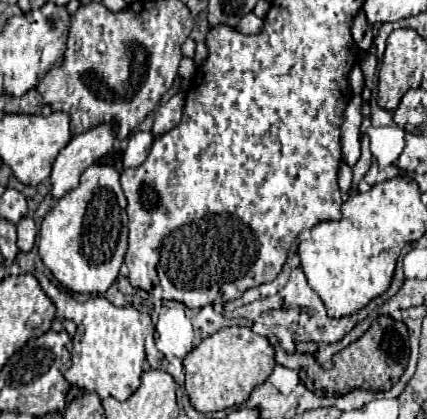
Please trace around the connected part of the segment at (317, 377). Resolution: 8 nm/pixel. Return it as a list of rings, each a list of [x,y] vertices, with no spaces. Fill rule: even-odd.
[[[379,316],[373,320],[371,328],[345,350],[333,356],[333,366],[329,370],[321,368],[311,354],[290,354],[284,351],[274,336],[269,341],[275,347],[275,360],[277,364],[291,368],[299,374],[301,382],[317,396],[335,398],[349,394],[351,390],[373,390],[373,392],[387,392],[405,372],[409,362],[409,334],[403,322],[395,322],[389,316]]]

